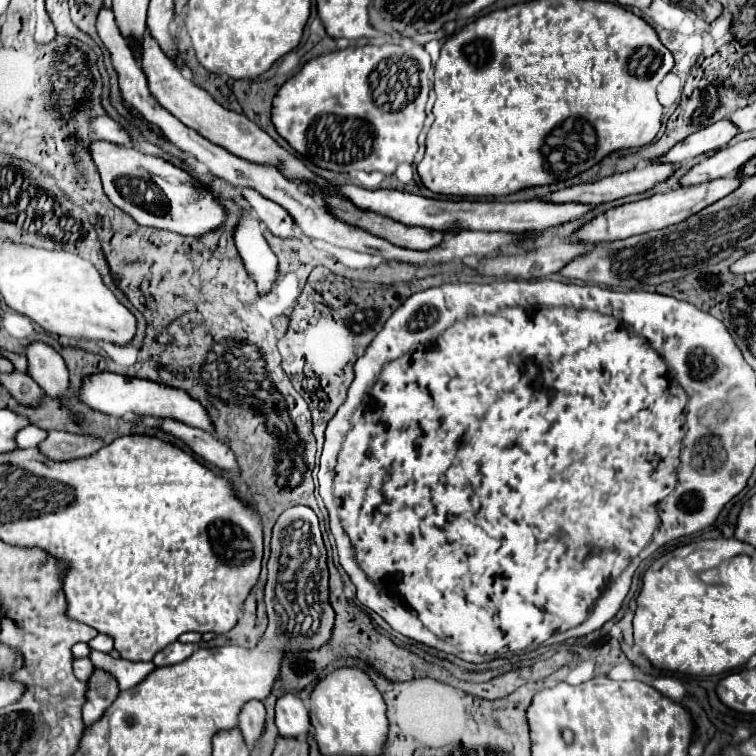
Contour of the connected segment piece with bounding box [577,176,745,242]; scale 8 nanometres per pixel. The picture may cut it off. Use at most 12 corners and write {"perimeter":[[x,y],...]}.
{"perimeter":[[745,176],[715,178],[617,206],[577,232],[613,242],[679,224]]}

